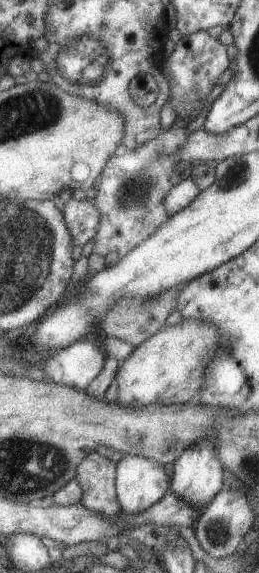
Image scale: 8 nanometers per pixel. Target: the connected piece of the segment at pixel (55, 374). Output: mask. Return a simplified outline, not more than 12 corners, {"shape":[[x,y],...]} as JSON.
{"shape":[[78,340],[46,360],[46,381],[85,390],[102,366],[94,342]]}

